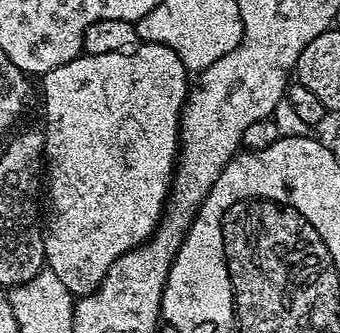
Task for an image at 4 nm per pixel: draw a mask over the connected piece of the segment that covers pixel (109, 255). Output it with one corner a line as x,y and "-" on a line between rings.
141,42
128,52
94,56
82,54
63,66
55,66
55,70
46,72
40,77
41,92
45,95
43,160
47,165
47,192
49,188
49,221
47,219
44,221
44,231
41,233
45,247
45,264
57,275
59,282
67,286
67,290
73,293
74,297
80,298
94,292
103,282
111,262
115,262
115,258
127,254
132,248
139,247
157,228
161,213
165,211
165,202
169,198
169,185
173,183
173,169
177,162
179,147
181,108
185,105
185,98
189,95
191,87
190,81
185,81
185,76
187,77
187,70
173,50
162,44

